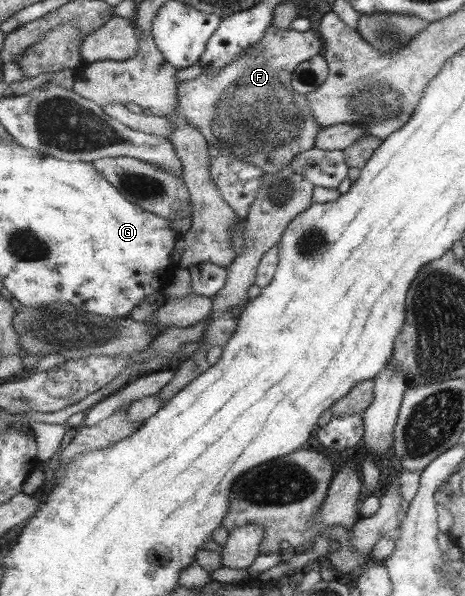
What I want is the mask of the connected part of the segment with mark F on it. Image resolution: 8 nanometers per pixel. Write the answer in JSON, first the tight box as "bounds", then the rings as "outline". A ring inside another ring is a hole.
{"bounds":[177,23,351,189],"outline":[[[273,23],[269,27],[265,39],[243,51],[237,61],[229,64],[216,76],[201,76],[180,84],[179,110],[177,113],[189,119],[193,125],[205,133],[207,141],[212,143],[224,155],[239,157],[244,161],[259,165],[267,173],[281,172],[285,166],[293,163],[297,174],[313,180],[316,186],[338,189],[349,176],[351,165],[348,163],[344,150],[323,150],[317,148],[317,137],[325,129],[313,116],[313,108],[307,94],[301,94],[293,86],[293,78],[297,68],[304,62],[325,53],[323,35],[309,29],[300,32],[295,29],[283,29]]]}

